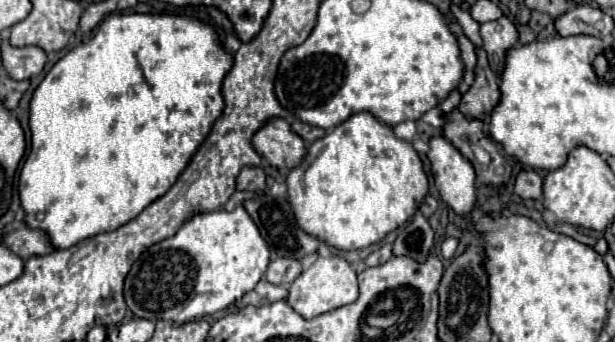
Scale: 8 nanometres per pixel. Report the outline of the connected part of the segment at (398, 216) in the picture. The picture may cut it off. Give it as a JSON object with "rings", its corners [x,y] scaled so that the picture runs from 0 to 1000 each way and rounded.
{"rings":[[[593,325],[571,336],[538,389],[502,424],[489,482],[473,494],[467,512],[467,582],[480,623],[483,658],[499,687],[515,693],[519,705],[528,705],[532,716],[554,734],[600,722],[662,652],[691,582],[694,553],[698,529],[688,500],[688,477],[668,418],[646,406],[633,365],[613,354]]]}

